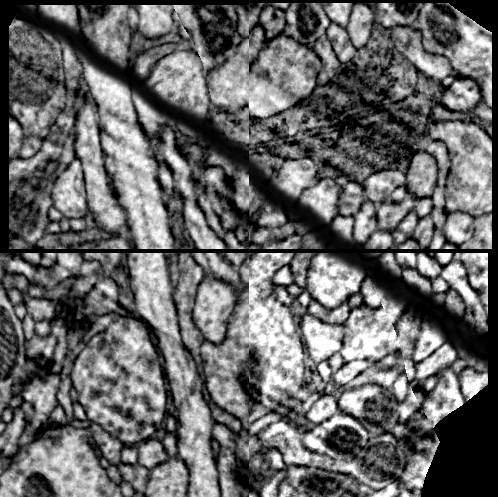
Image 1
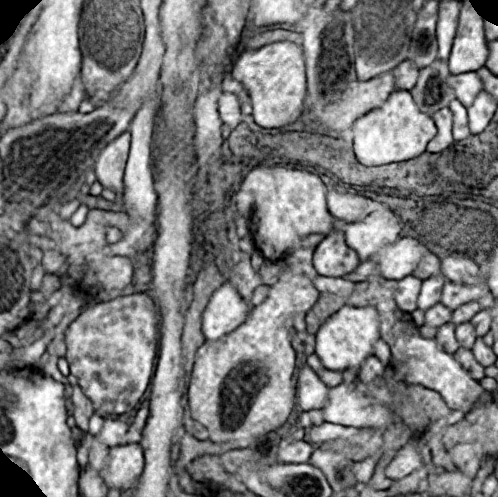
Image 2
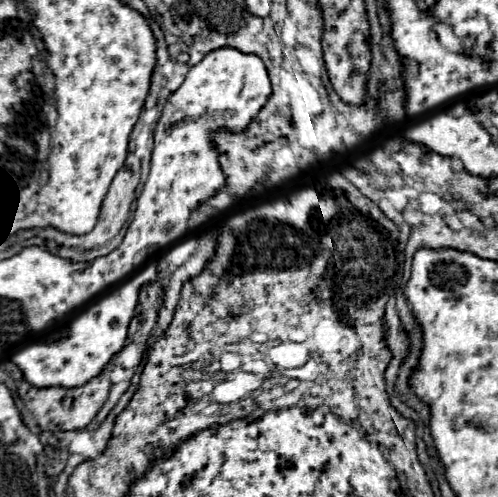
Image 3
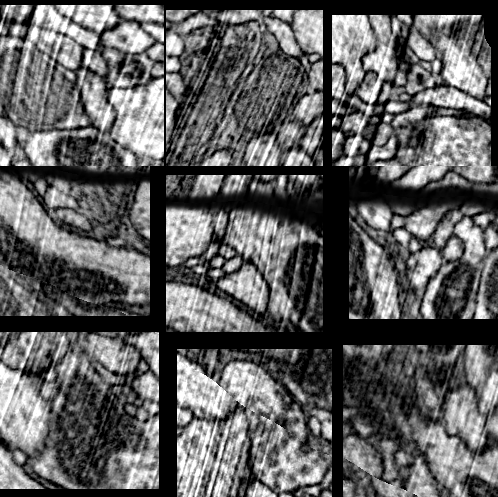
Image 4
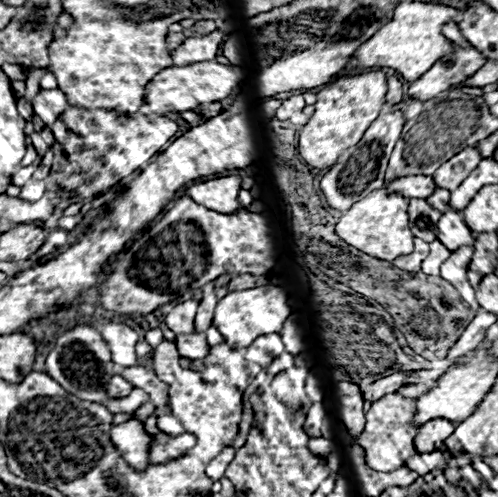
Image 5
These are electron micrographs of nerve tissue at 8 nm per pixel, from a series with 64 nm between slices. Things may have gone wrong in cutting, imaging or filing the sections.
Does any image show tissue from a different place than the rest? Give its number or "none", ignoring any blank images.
3

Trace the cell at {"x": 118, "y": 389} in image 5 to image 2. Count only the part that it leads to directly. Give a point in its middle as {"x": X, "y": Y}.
{"x": 339, "y": 467}

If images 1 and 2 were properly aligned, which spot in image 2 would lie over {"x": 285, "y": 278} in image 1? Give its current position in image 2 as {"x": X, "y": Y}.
{"x": 299, "y": 322}

